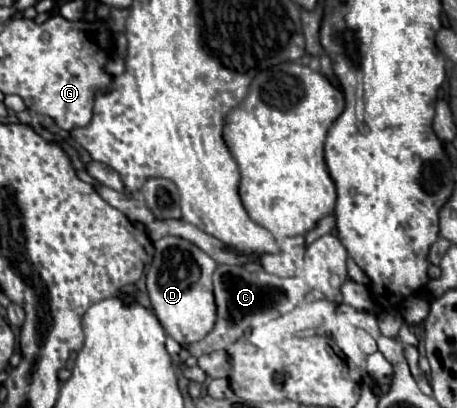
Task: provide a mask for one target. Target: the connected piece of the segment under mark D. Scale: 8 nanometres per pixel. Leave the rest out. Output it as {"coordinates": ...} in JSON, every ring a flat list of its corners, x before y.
{"coordinates":[[167,235,153,245,155,255,147,271,147,293,151,307,165,333,173,337,179,345,191,345,195,341,201,341,213,329,217,319,215,299,211,295,211,275,217,263,197,245,181,237]]}

